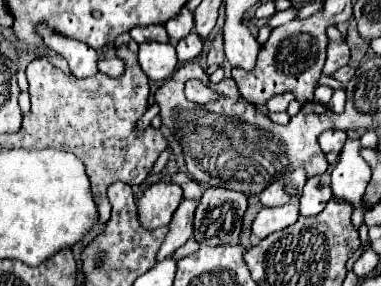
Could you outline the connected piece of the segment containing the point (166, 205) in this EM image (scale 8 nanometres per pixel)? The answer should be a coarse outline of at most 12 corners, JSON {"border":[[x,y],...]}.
{"border":[[154,183],[138,199],[142,227],[168,225],[182,201],[174,183]]}

